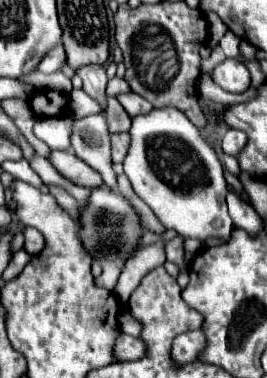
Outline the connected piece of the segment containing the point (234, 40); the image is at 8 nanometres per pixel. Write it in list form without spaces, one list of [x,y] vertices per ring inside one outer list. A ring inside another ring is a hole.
[[[228,31],[228,33],[222,37],[220,47],[222,47],[222,51],[224,51],[226,57],[232,57],[232,59],[242,61],[242,63],[246,61],[246,59],[240,55],[240,39],[238,39],[232,31]]]

